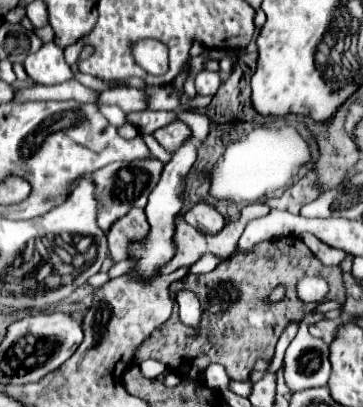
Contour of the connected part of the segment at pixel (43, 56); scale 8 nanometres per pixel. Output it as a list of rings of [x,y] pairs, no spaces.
[[[48,42],[36,54],[30,54],[24,62],[24,68],[36,84],[46,84],[46,86],[62,84],[76,76],[74,70],[66,64],[64,52],[54,42]]]

